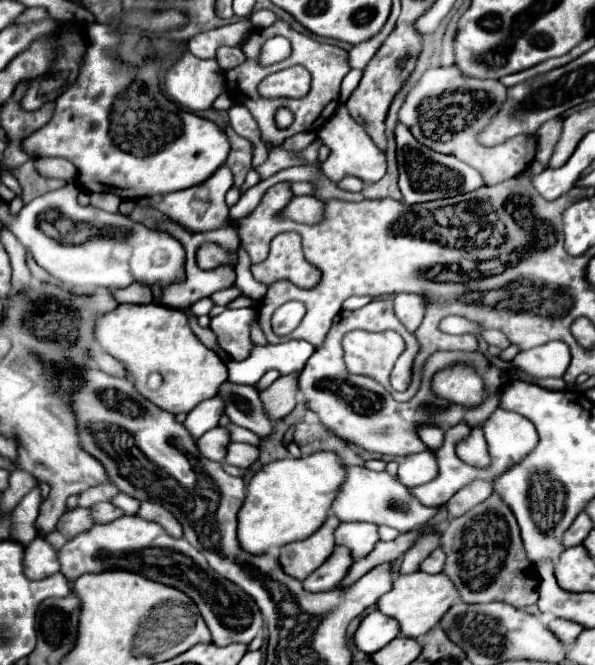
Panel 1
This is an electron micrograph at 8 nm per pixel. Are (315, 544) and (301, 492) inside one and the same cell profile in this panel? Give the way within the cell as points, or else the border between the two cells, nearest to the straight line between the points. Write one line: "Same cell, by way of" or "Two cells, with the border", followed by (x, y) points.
Two cells, with the border (277, 550), (288, 543), (303, 541), (316, 533), (324, 525), (331, 512)

